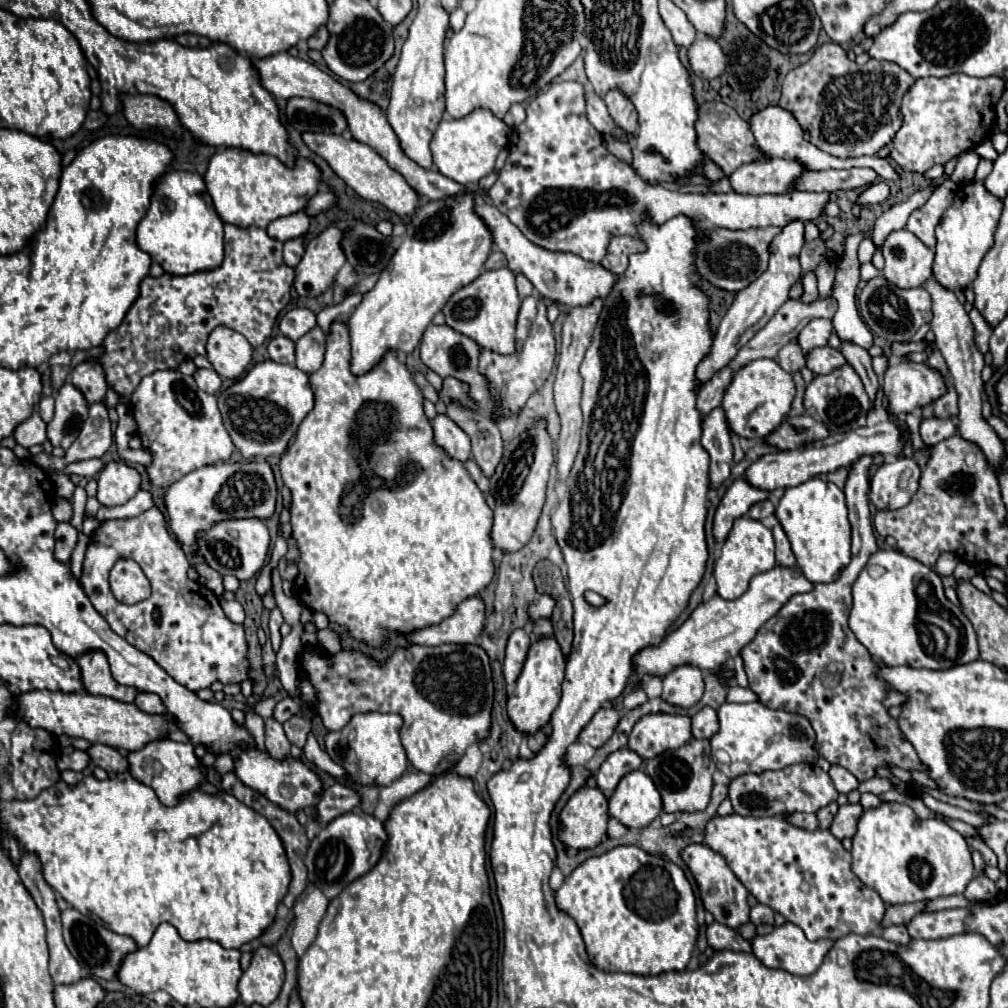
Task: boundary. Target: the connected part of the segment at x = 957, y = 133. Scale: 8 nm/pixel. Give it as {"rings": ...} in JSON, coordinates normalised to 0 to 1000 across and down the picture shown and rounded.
{"rings":[[[944,72],[938,76],[909,78],[897,92],[893,104],[895,124],[885,138],[883,158],[899,172],[917,172],[927,164],[937,164],[966,148],[986,134],[988,104],[996,90],[996,78],[988,74],[970,78],[956,72]]]}

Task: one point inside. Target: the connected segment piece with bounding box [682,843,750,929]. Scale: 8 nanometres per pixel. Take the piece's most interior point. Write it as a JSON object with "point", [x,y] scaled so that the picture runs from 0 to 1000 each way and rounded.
{"point":[716,887]}

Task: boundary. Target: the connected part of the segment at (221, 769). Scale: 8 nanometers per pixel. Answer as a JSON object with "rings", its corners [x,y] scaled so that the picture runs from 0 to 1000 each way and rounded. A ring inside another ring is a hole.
{"rings":[[[216,749],[214,751],[214,757],[212,757],[212,763],[218,767],[218,769],[224,769],[228,767],[232,761],[230,761],[230,751],[228,749]]]}

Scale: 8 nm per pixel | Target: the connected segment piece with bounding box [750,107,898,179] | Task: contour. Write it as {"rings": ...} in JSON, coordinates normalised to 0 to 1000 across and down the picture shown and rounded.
{"rings":[[[760,106],[752,112],[746,114],[744,118],[744,128],[748,132],[750,144],[754,146],[754,150],[766,154],[766,156],[776,156],[776,158],[792,158],[794,162],[798,162],[802,168],[806,170],[813,170],[813,168],[843,168],[843,166],[863,166],[867,168],[875,178],[891,178],[891,172],[887,170],[885,162],[881,162],[881,158],[875,156],[851,156],[851,158],[831,158],[825,156],[813,148],[810,148],[806,142],[802,142],[796,136],[796,128],[792,124],[792,120],[788,118],[786,112],[778,110],[776,106]]]}

